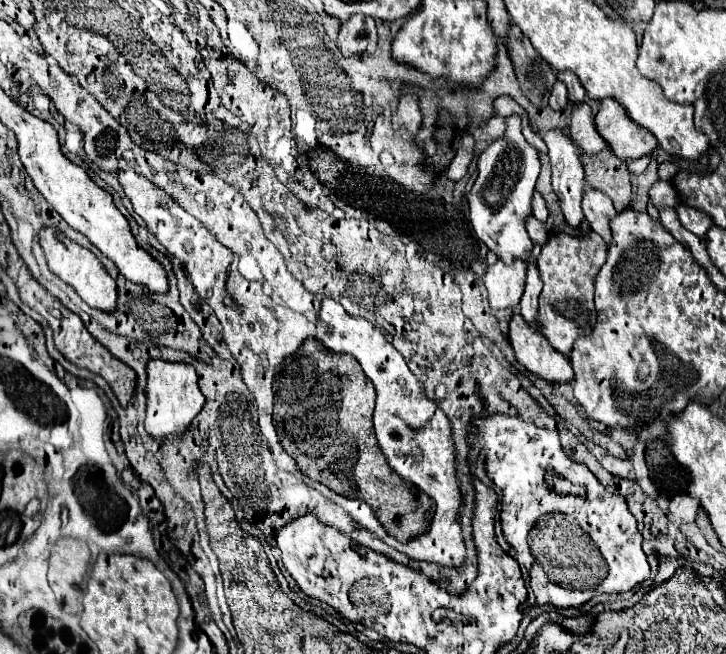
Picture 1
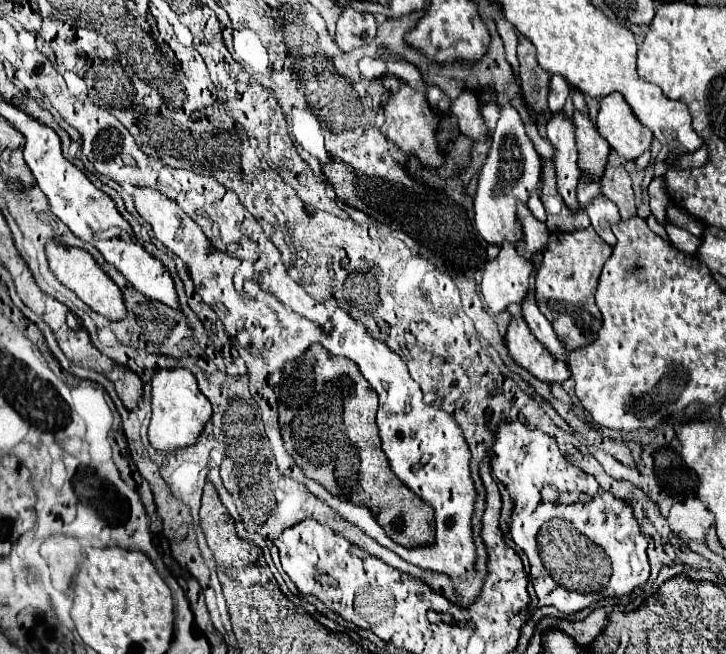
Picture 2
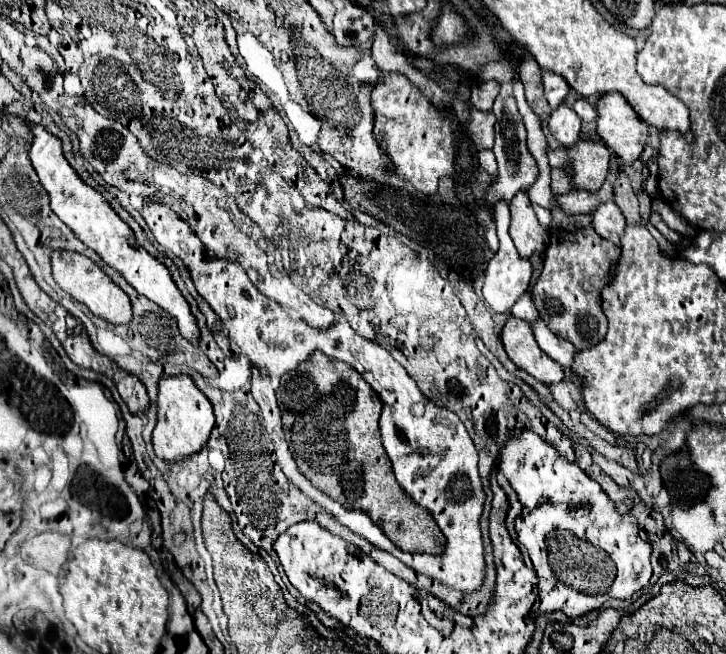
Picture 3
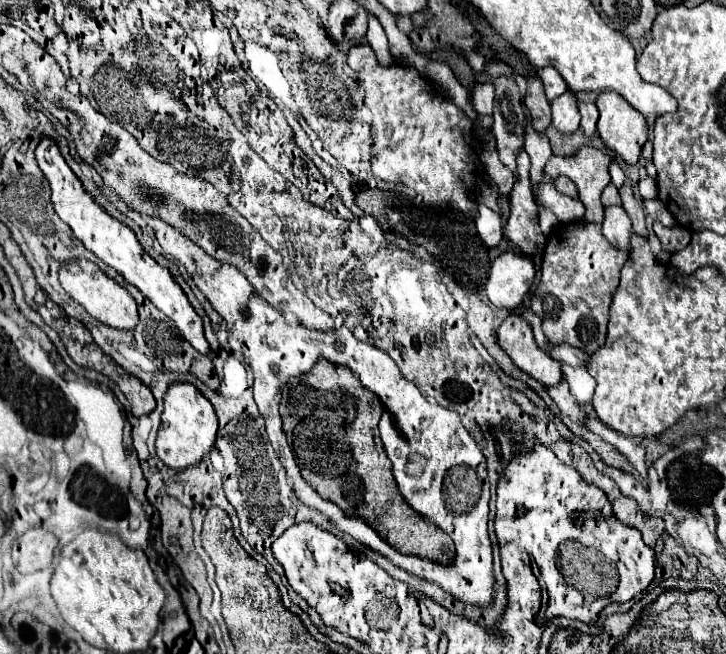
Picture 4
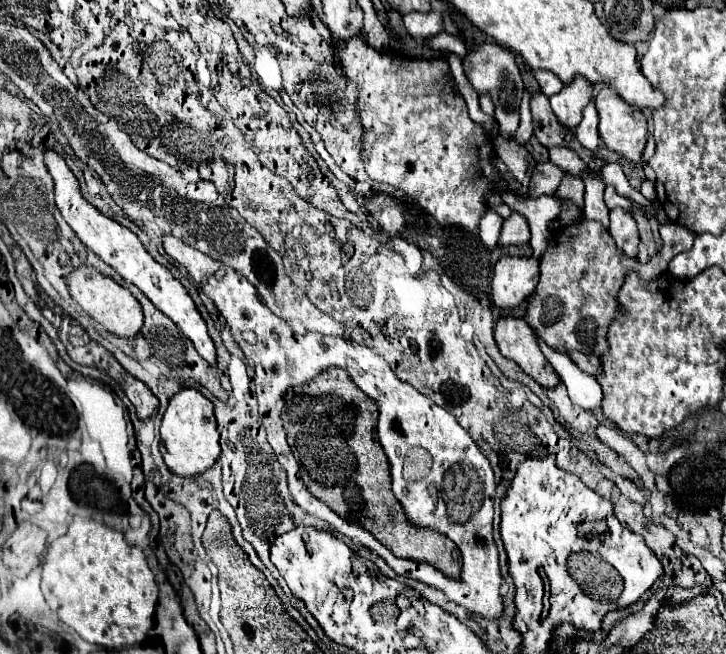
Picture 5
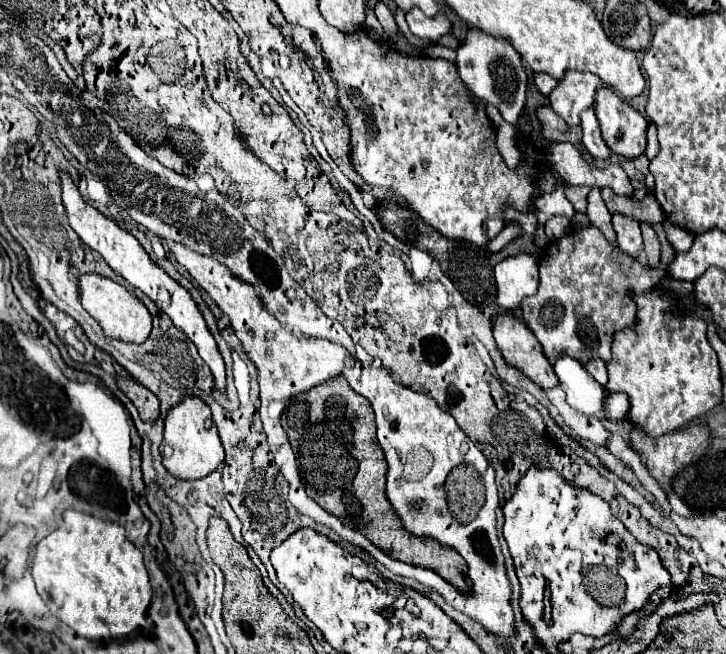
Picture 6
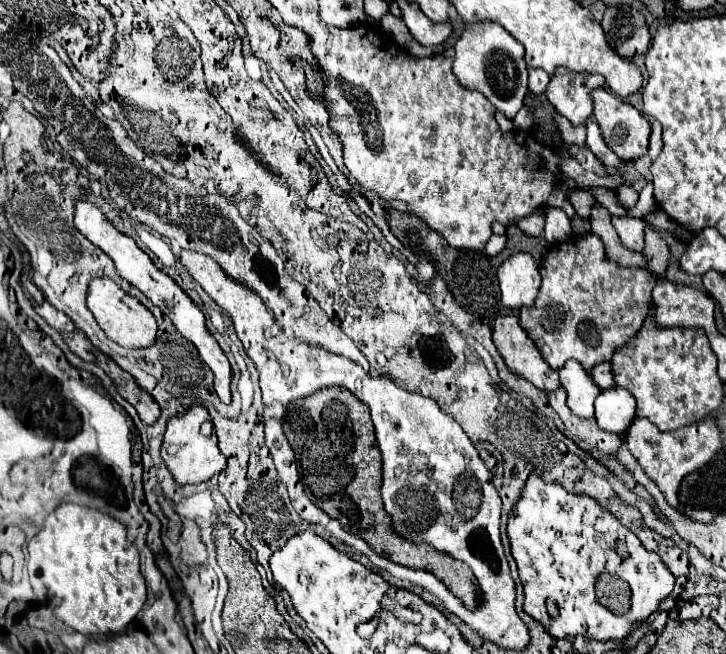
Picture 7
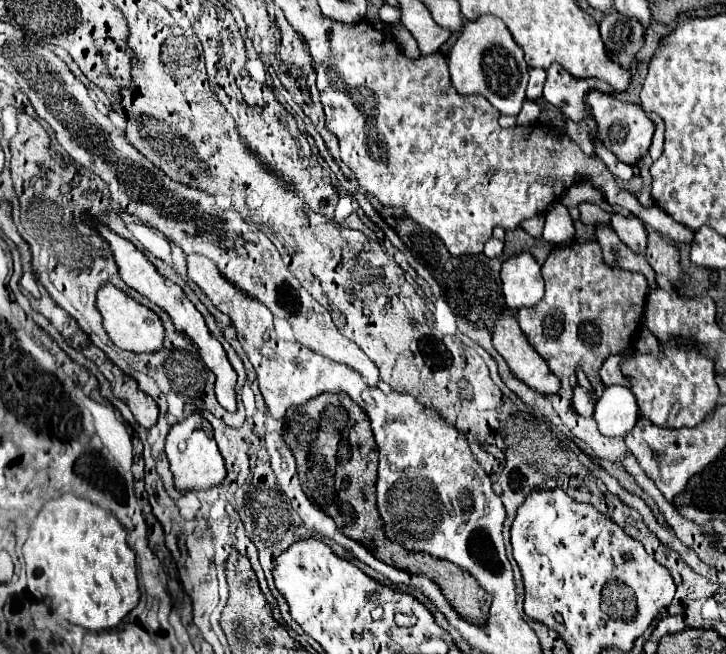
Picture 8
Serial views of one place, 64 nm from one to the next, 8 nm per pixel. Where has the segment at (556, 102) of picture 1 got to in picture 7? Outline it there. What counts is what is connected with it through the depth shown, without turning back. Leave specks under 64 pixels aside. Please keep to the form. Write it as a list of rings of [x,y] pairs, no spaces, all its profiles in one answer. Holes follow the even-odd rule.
[[[530,68],[530,84],[528,84],[528,90],[532,94],[542,94],[548,86],[548,80],[550,80],[550,74],[540,70],[540,68]]]

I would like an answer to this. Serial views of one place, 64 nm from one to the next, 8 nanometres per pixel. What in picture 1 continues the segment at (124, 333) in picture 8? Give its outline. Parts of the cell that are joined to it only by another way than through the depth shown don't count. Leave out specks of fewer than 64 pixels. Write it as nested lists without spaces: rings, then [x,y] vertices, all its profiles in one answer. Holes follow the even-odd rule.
[[[44,228],[40,232],[40,246],[46,254],[46,260],[48,260],[48,268],[58,276],[62,278],[66,284],[70,284],[76,294],[80,294],[80,298],[96,308],[96,310],[102,310],[102,312],[114,312],[116,306],[118,306],[118,288],[116,288],[116,282],[110,278],[110,274],[104,270],[104,266],[100,264],[100,260],[86,248],[74,244],[72,240],[64,238],[58,230],[52,230],[52,228]]]

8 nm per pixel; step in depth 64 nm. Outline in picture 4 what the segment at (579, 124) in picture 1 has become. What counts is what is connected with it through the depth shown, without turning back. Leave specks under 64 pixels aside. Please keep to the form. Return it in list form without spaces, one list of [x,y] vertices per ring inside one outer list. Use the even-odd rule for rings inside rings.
[[[584,146],[576,156],[552,156],[544,166],[544,174],[552,182],[558,176],[568,176],[580,190],[580,200],[586,206],[586,222],[604,222],[604,206],[600,202],[602,190],[610,184],[608,166],[612,158],[592,146]]]

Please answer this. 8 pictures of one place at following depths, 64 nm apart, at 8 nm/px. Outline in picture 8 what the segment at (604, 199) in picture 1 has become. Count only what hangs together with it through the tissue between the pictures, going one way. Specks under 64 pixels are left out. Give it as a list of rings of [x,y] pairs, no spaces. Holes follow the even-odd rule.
[[[614,214],[612,216],[612,228],[614,232],[620,236],[620,240],[630,248],[634,250],[636,254],[644,254],[646,248],[648,248],[648,234],[646,234],[646,228],[644,224],[636,218],[636,216],[620,216],[620,214]]]

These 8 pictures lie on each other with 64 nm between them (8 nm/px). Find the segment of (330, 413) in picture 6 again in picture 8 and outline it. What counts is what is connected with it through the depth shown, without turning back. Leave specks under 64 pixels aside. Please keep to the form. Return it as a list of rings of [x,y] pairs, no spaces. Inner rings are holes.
[[[320,394],[312,398],[312,402],[286,412],[284,440],[296,458],[304,494],[338,524],[338,530],[344,536],[366,546],[384,564],[430,578],[440,586],[442,594],[460,618],[476,626],[486,624],[490,608],[488,594],[466,570],[460,570],[450,562],[436,560],[428,554],[408,552],[384,536],[374,494],[378,450],[370,430],[370,420],[358,404],[348,400],[346,394]]]

